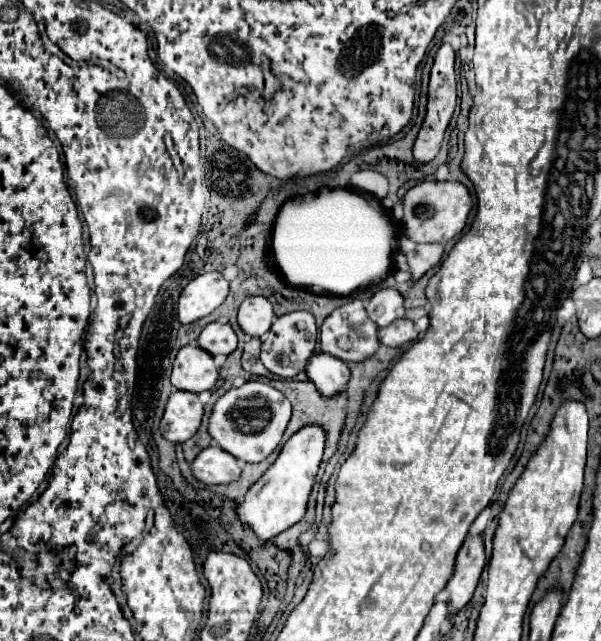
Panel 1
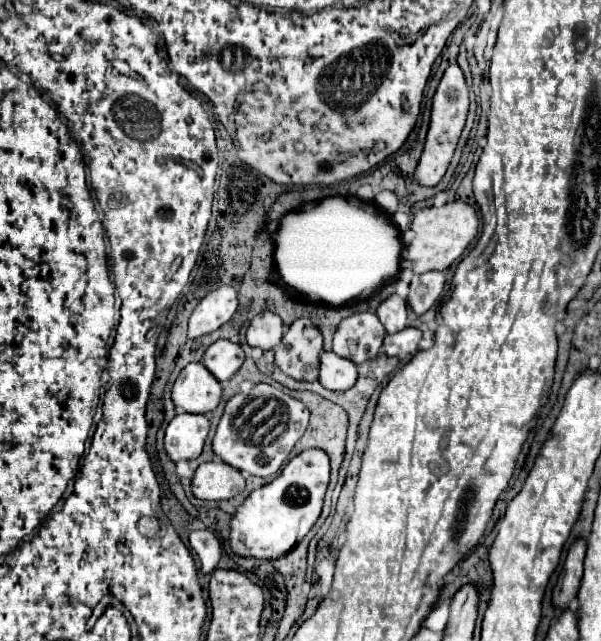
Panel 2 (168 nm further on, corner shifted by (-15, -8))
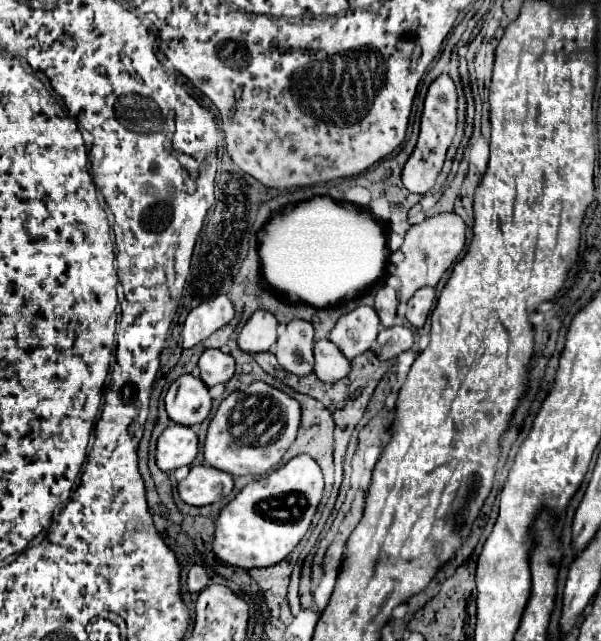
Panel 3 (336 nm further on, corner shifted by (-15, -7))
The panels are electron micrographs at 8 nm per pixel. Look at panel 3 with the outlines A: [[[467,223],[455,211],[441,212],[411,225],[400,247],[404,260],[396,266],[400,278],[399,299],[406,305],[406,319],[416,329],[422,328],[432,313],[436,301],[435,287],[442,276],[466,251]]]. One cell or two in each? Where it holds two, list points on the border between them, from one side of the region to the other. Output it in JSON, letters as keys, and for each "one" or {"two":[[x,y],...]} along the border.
{"A":{"two":[[434,287],[431,285],[420,286],[407,299],[407,302]]}}

